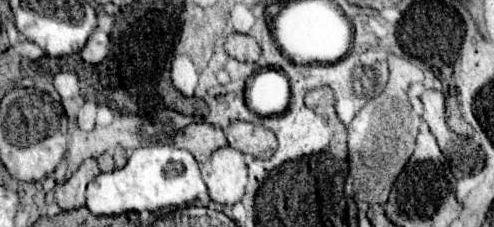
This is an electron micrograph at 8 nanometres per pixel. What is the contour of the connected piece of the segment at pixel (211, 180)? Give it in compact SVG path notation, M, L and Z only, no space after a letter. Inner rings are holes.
M231 146L215 150L211 158L201 164L201 174L209 188L211 200L217 204L233 206L243 198L247 184L247 164L239 150Z

